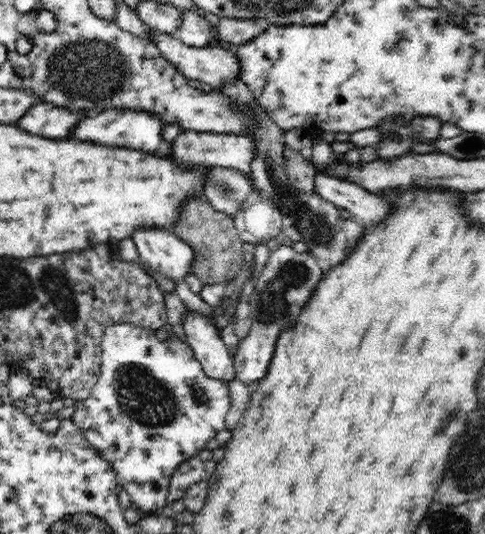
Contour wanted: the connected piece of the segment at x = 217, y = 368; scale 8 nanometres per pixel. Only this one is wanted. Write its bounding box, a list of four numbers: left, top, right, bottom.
[183,311,237,384]

